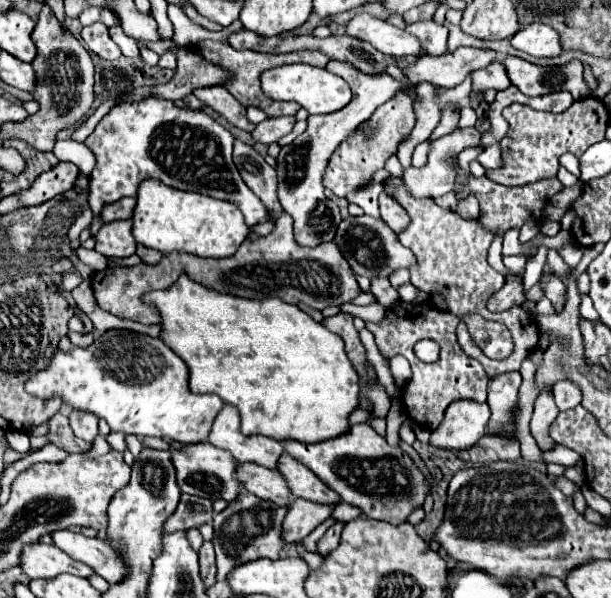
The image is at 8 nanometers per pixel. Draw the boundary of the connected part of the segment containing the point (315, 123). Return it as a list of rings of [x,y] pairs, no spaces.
[[[330,61],[326,65],[326,69],[334,75],[340,75],[342,79],[346,79],[350,83],[352,101],[342,111],[334,111],[330,115],[310,115],[308,129],[300,137],[296,137],[294,143],[282,147],[282,151],[278,155],[278,167],[276,167],[278,199],[284,207],[284,211],[294,217],[294,237],[298,239],[298,243],[310,245],[310,247],[314,247],[322,241],[332,241],[334,231],[336,231],[338,223],[342,221],[338,205],[324,195],[324,185],[322,185],[322,177],[326,173],[330,155],[338,149],[338,145],[344,139],[350,137],[350,133],[362,121],[366,121],[376,111],[376,107],[380,107],[390,97],[394,97],[394,93],[404,89],[404,85],[394,81],[388,73],[362,75],[360,71],[354,71],[354,67],[350,67],[346,63],[338,63],[338,61]]]

